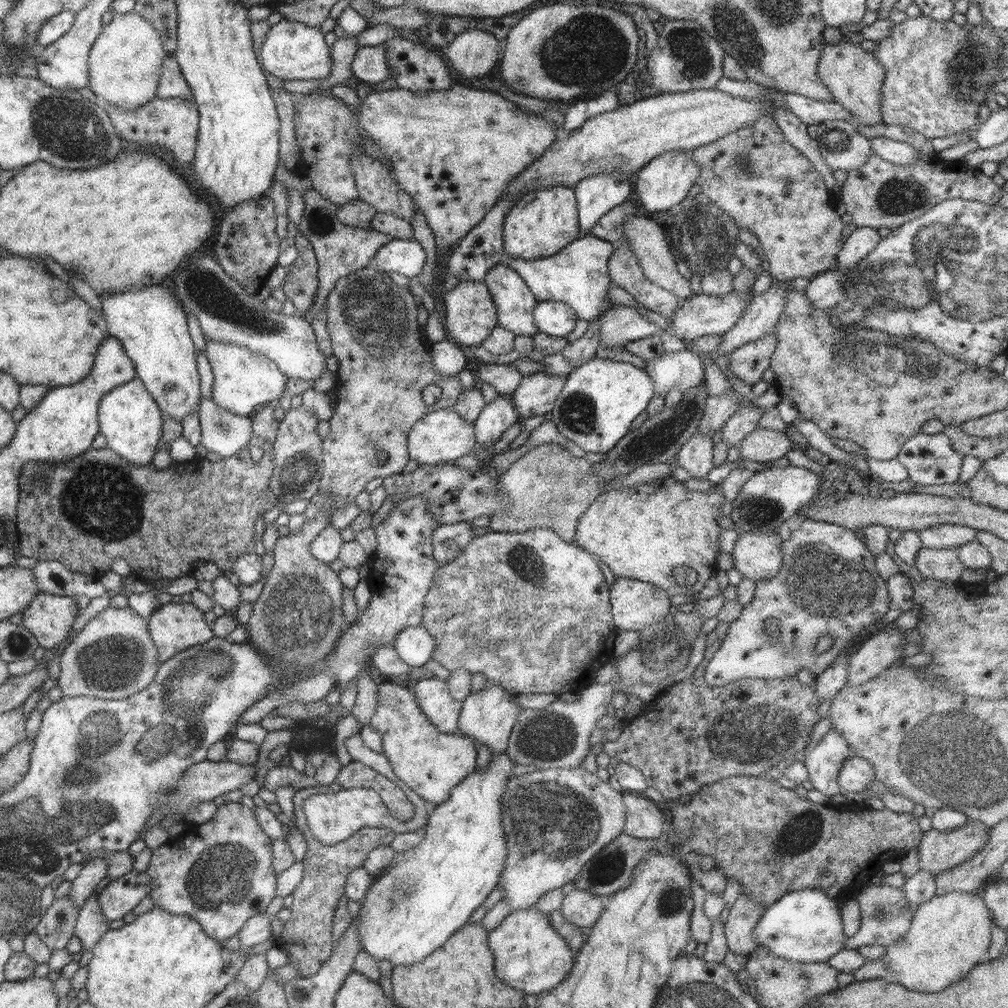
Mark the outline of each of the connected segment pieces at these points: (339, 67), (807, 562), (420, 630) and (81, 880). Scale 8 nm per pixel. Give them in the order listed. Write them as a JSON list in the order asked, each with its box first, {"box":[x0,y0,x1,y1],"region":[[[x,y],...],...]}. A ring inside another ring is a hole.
[{"box":[318,33,360,91],"region":[[[344,33],[342,39],[338,39],[331,47],[331,71],[328,77],[320,80],[318,88],[329,91],[353,76],[350,66],[360,47],[354,35]]]},{"box":[705,519,891,686],"region":[[[805,519],[798,529],[791,531],[790,538],[782,543],[782,554],[783,563],[778,574],[757,582],[750,604],[743,606],[741,616],[730,623],[728,634],[721,641],[720,648],[705,672],[706,682],[710,686],[726,686],[746,678],[785,679],[796,676],[801,668],[818,676],[862,628],[880,622],[884,614],[888,613],[891,598],[887,582],[878,573],[875,556],[868,550],[864,539],[853,530],[832,522]],[[772,618],[779,620],[781,630],[777,638],[771,638],[765,630],[766,620]],[[825,634],[830,634],[833,644],[828,651],[817,655],[814,647]]]},{"box":[393,624,436,667],"region":[[[422,624],[410,626],[396,635],[393,642],[399,657],[413,667],[420,667],[433,658],[436,639]]]},{"box":[69,856,109,908],"region":[[[107,856],[106,858],[96,858],[83,865],[82,871],[72,882],[72,890],[69,894],[78,908],[90,895],[96,892],[96,887],[106,878],[109,864]]]}]

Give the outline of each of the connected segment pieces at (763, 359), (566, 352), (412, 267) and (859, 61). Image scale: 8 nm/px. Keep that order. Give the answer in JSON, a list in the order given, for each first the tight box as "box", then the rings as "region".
[{"box":[729,333,776,386],"region":[[[768,333],[766,336],[762,336],[760,340],[754,340],[754,342],[744,344],[744,346],[732,351],[729,368],[740,381],[754,386],[763,378],[764,372],[770,369],[770,361],[772,361],[774,351],[776,351],[776,336],[774,333]]]},{"box":[560,319,600,366],"region":[[[600,319],[589,321],[588,330],[584,336],[574,342],[568,342],[560,352],[566,360],[572,362],[572,366],[582,366],[596,358],[596,351],[600,345]]]},{"box":[372,238,426,279],"region":[[[395,238],[378,250],[372,264],[387,273],[398,272],[411,279],[421,276],[422,268],[426,264],[426,252],[415,238]]]},{"box":[818,39,886,126],"region":[[[843,39],[838,43],[824,43],[820,55],[818,72],[824,84],[834,95],[835,102],[853,112],[858,126],[873,126],[882,123],[881,86],[885,79],[886,69],[872,51],[866,51],[860,43]]]}]

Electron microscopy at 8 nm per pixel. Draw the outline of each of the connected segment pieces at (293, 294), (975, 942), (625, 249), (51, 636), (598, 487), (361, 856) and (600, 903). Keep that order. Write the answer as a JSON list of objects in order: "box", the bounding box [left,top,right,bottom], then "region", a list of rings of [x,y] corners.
[{"box":[282,234,319,316],"region":[[[302,234],[295,236],[298,256],[282,283],[282,290],[296,307],[296,314],[307,316],[315,305],[319,287],[319,264],[312,243]]]},{"box":[880,891,993,993],"region":[[[952,891],[940,896],[935,894],[915,910],[911,927],[903,940],[885,948],[886,953],[880,959],[884,958],[887,964],[888,979],[902,984],[911,991],[924,993],[940,992],[948,988],[957,980],[966,978],[978,963],[985,961],[990,949],[993,925],[991,912],[978,893]]]},{"box":[608,239,681,318],"region":[[[626,239],[620,240],[609,256],[608,272],[612,282],[653,313],[659,312],[665,318],[672,318],[681,307],[673,292],[660,288],[645,275],[632,245]]]},{"box":[22,592,80,649],"region":[[[39,592],[22,612],[22,624],[37,638],[39,646],[54,649],[68,637],[80,610],[70,595]]]},{"box":[489,444,672,543],"region":[[[540,444],[529,450],[499,478],[501,493],[508,495],[513,503],[509,510],[494,514],[489,527],[498,532],[524,532],[529,528],[546,527],[557,532],[562,540],[574,543],[579,516],[599,494],[668,477],[672,471],[669,462],[644,464],[630,475],[610,483],[600,483],[592,466],[590,460],[573,456],[559,444]]]},{"box":[277,786,397,977],"region":[[[314,786],[297,790],[293,797],[295,807],[296,828],[302,831],[306,840],[308,852],[304,857],[304,877],[288,900],[292,912],[288,922],[285,922],[281,937],[277,946],[288,952],[288,963],[296,964],[302,977],[315,975],[318,969],[330,960],[333,948],[336,945],[332,939],[332,924],[334,913],[343,896],[345,896],[346,881],[348,875],[363,866],[374,849],[382,846],[390,846],[397,832],[390,828],[360,828],[352,837],[338,844],[324,845],[313,836],[307,824],[307,818],[303,814],[303,801],[317,793]]]},{"box":[560,890,606,927],"region":[[[573,890],[563,898],[560,909],[576,926],[593,927],[604,912],[606,900],[593,892]]]}]

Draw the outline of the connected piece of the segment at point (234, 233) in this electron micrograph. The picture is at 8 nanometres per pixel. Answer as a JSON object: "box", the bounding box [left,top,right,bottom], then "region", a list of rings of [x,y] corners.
{"box":[213,195,282,294],"region":[[[269,195],[241,202],[217,219],[218,241],[213,248],[214,254],[226,274],[236,280],[248,294],[257,294],[270,271],[277,266],[282,240],[276,227],[275,202]]]}

